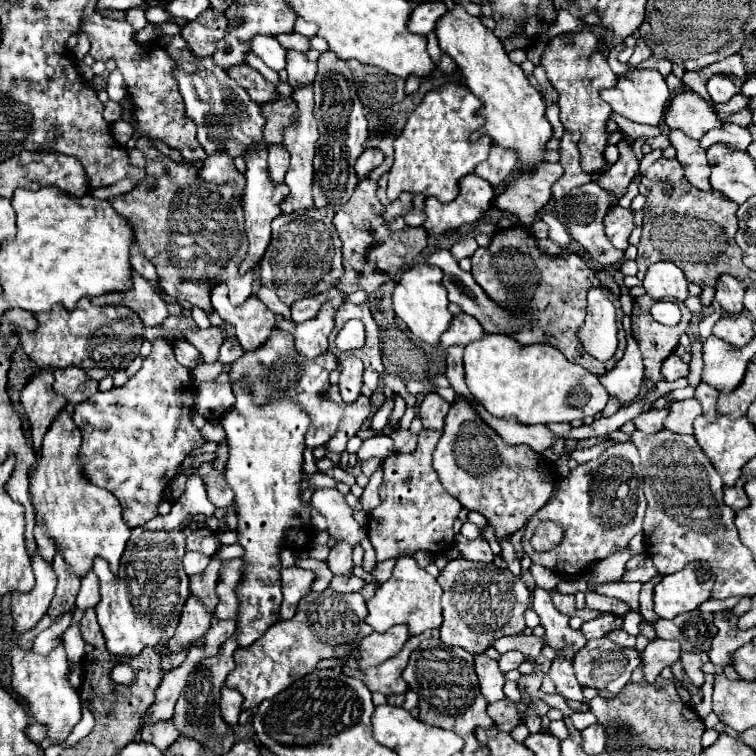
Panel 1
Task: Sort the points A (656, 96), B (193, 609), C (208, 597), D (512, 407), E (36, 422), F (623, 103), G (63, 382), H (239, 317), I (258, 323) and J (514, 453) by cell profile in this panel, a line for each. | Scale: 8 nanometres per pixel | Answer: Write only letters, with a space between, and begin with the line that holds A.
A F
B
C
D
E
G
H I
J

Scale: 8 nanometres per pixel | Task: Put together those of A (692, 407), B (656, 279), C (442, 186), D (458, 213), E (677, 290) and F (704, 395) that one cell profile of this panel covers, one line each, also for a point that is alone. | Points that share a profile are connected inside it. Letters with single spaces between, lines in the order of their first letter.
A
B E
C
D
F

